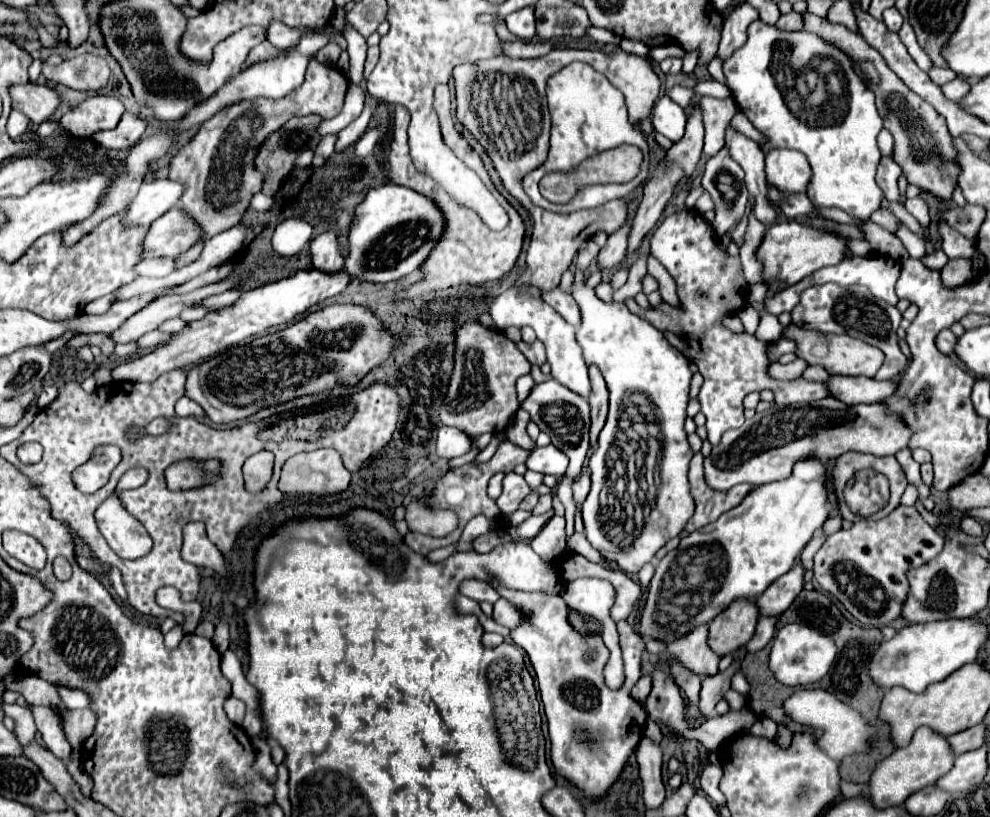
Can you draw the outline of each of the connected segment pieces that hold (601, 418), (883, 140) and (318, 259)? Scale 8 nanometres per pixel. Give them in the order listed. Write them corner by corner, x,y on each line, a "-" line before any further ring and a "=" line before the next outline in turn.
594,364
588,366
588,372
590,372
590,384
592,384
592,394
588,398
590,416
592,416
590,436
592,436
592,448
596,448
598,434
604,428
606,414
608,414
608,392
606,392
606,382
602,380
602,374
598,372
598,368
=
882,130
882,132
878,134
878,150
882,152
882,156
890,156
890,158
892,158
894,138
888,134
888,130
=
324,232
310,242
312,264
324,272
338,272
344,266
344,256
340,252
336,232

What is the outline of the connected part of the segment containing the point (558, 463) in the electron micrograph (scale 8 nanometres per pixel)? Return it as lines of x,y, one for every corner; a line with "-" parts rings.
544,446
544,448
536,448
528,460
526,460
526,468
540,472
540,474
554,474
554,476
562,476
566,474
568,468
568,458
564,456
564,452
560,452
556,446

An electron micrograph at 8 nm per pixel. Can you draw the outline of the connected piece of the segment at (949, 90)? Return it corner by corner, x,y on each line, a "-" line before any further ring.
954,78
952,82
942,86
942,92
950,98
950,100
962,100
962,96
966,96
966,92
970,92
970,84
964,82
962,78

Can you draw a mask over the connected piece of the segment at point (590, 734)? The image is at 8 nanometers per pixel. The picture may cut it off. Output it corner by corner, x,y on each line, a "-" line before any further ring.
492,582
492,586
500,592
500,596
522,606
522,610
530,616
530,620
524,626
518,626
518,630
512,630
510,636
512,636
514,644
518,644
526,650
526,654
536,670
536,678
538,678
538,686
540,686
540,694
542,694
542,702
544,702
544,712
548,716
548,730
550,730
550,742
552,742
550,758
552,758
556,772
566,776
568,780
572,780
580,790
584,790
584,794
586,794
584,800
600,798
612,786
612,782
618,778
628,756
634,752
634,748
638,746
642,732
644,732
646,710
630,696
630,688
642,676
641,655
644,650
644,640
632,630
632,626
626,620
616,623
624,663
625,681
620,690
610,690
604,682
604,666
608,662
608,648
604,646
600,636
584,638
570,626
566,602
562,600
560,594
558,596
526,594
526,592
502,588
502,586
498,586
498,582

